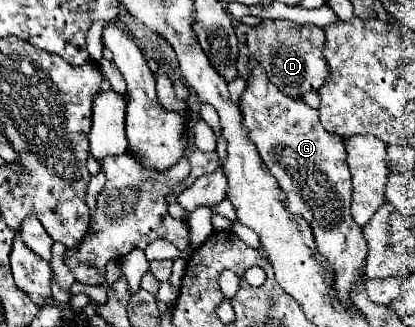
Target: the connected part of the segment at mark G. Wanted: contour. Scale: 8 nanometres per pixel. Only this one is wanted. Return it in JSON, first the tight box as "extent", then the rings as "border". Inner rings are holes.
{"extent":[240,59,368,307],"border":[[[254,59],[248,61],[248,69],[250,75],[240,97],[240,109],[244,125],[250,129],[250,139],[286,193],[286,209],[292,215],[302,215],[312,225],[318,251],[334,269],[334,289],[340,299],[352,307],[350,287],[364,269],[368,247],[362,227],[350,215],[352,177],[346,163],[344,139],[328,133],[320,125],[318,111],[308,107],[302,99],[284,97]]]}

